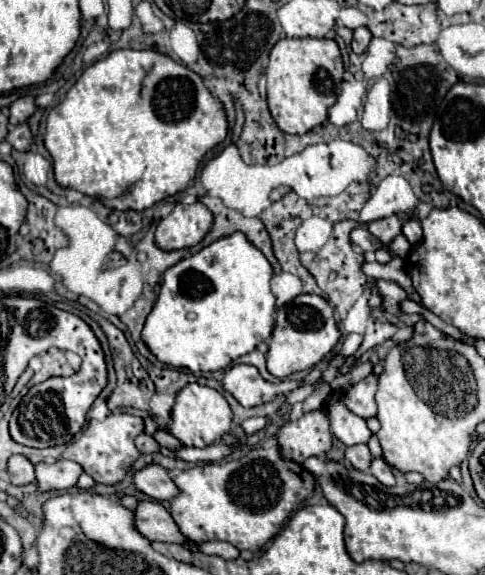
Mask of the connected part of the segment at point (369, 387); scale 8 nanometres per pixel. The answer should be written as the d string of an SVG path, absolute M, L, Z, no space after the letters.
M369 374L359 384L347 388L345 392L339 392L339 396L353 414L361 418L371 418L377 414L377 404L373 400L375 390L377 390L377 376Z

